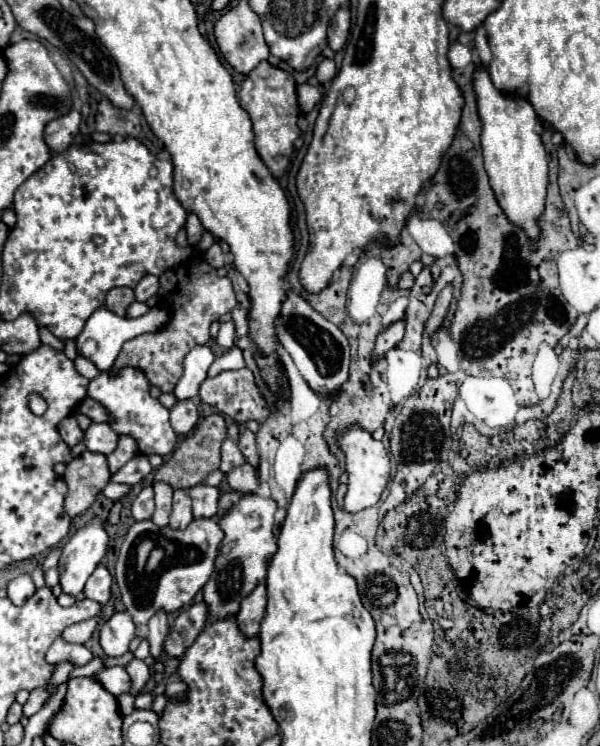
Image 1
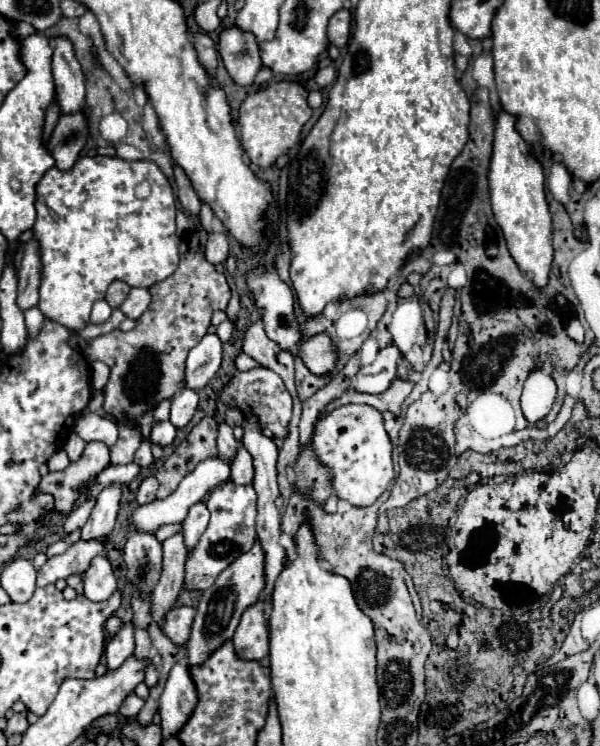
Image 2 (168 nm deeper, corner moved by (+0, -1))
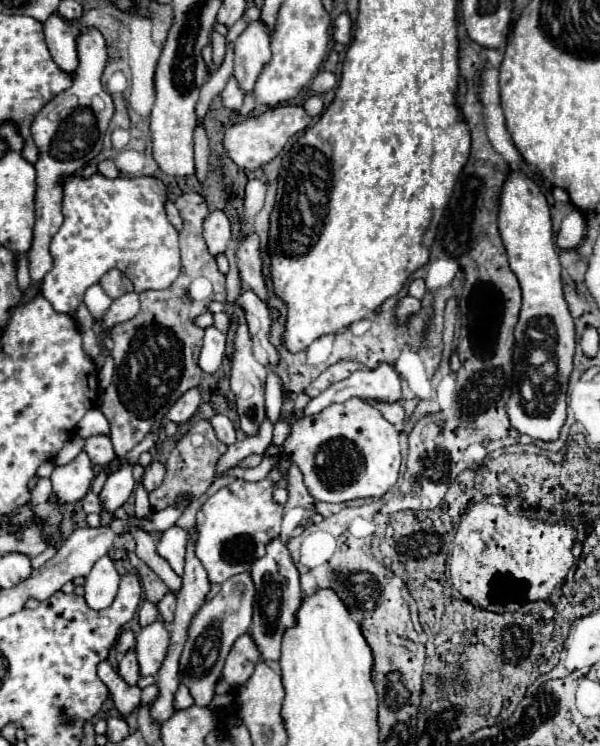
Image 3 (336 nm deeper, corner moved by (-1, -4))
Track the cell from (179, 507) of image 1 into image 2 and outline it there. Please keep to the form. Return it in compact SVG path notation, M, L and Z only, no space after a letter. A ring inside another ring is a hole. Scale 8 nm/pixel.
M175 534L163 542L163 572L157 582L157 588L153 590L153 608L151 608L151 614L159 626L163 624L165 612L173 606L183 586L185 558L187 548L183 542L183 534Z

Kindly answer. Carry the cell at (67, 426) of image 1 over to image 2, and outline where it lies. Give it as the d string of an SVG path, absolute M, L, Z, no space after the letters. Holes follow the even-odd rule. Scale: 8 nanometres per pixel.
M73 432L73 434L67 438L67 444L65 444L63 448L65 448L65 452L67 452L69 460L71 460L71 462L77 462L77 460L81 458L83 448L85 448L85 440L81 440L81 438Z

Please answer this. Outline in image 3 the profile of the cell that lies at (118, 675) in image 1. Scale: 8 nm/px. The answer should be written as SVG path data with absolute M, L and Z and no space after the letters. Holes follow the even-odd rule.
M162 619L142 629L136 637L136 657L140 665L140 675L156 675L170 645L170 633Z

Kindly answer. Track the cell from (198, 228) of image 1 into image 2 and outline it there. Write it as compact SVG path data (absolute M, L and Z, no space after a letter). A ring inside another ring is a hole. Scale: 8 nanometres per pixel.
M173 164L173 172L175 172L175 182L177 182L177 198L179 198L181 206L183 206L183 210L187 214L191 214L191 216L197 216L201 202L199 202L197 192L191 186L191 180L183 172L183 168L179 168L177 164Z

